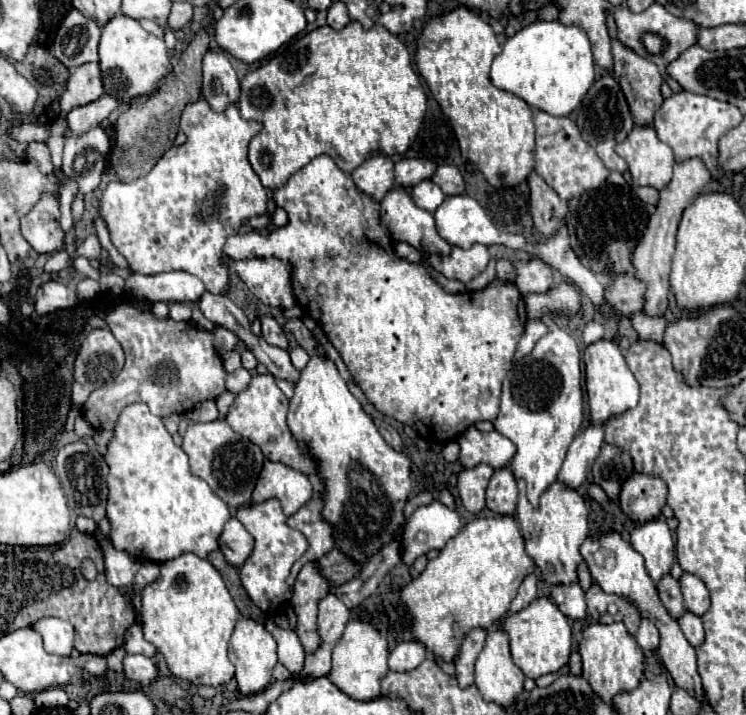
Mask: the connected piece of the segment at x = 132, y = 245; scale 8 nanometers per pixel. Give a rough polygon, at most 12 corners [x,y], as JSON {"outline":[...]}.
{"outline":[[205,98],[187,142],[99,200],[133,272],[223,294],[225,238],[267,212],[261,126]]}

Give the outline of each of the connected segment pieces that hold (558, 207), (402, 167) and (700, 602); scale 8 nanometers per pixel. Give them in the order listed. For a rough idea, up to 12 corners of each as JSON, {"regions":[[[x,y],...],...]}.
{"regions":[[[533,170],[531,216],[543,236],[551,236],[567,206]],[[401,158],[395,182],[411,188],[429,180],[437,164],[425,158]],[[679,578],[685,610],[703,616],[709,608],[709,590],[701,578]]]}

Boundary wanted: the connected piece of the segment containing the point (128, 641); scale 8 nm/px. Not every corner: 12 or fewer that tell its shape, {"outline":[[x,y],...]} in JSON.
{"outline":[[139,624],[125,634],[129,654],[155,656],[157,648],[143,638]]}

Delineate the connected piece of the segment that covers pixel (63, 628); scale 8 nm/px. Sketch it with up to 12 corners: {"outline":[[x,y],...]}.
{"outline":[[59,618],[33,626],[45,650],[71,656],[75,628]]}

